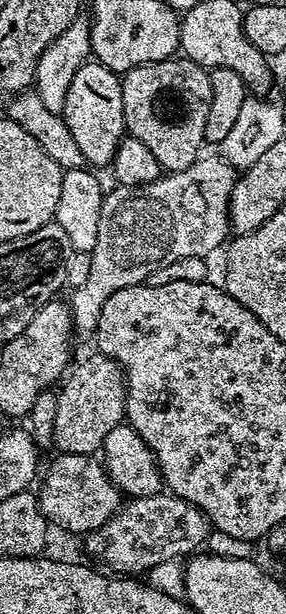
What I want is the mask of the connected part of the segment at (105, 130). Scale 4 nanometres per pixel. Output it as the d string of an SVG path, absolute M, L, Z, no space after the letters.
M98 61L82 64L78 73L74 73L74 81L70 81L63 117L70 133L74 136L75 143L78 144L78 149L82 149L85 164L93 168L107 168L118 145L126 138L121 76L109 67L103 67Z

